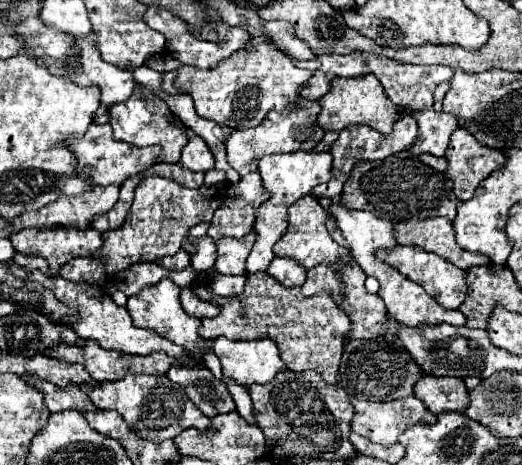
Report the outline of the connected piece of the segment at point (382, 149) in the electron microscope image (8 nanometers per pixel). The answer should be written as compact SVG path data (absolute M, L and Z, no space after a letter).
M409 115L401 117L401 119L395 123L395 127L393 127L393 131L391 131L389 135L381 135L381 133L373 131L373 129L367 127L367 125L351 125L351 127L347 127L347 129L343 129L343 131L339 133L337 141L331 145L331 155L333 155L333 179L331 179L329 183L325 183L325 185L315 187L311 193L313 193L315 197L331 197L331 199L335 199L335 197L341 195L343 183L349 179L349 175L351 175L351 171L353 171L353 167L355 167L357 161L377 161L377 159L385 159L385 157L389 157L389 155L399 153L399 151L401 151L401 123L407 123L407 117L409 117Z

